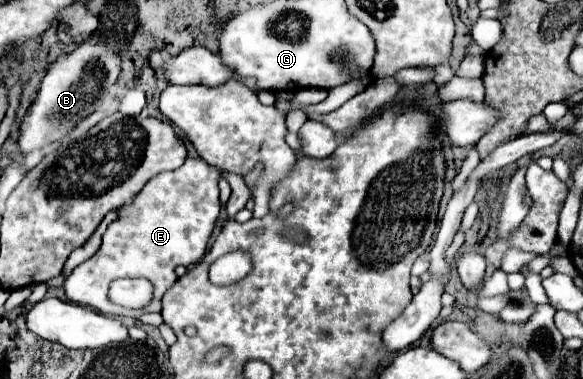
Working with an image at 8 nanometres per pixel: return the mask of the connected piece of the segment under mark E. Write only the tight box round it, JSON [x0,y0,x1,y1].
[62,157,222,319]

